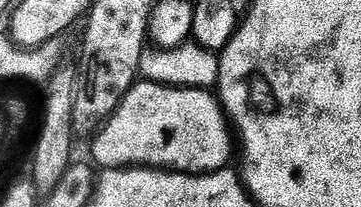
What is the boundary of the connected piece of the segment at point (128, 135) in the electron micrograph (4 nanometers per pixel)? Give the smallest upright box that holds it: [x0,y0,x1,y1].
[102,80,234,174]

